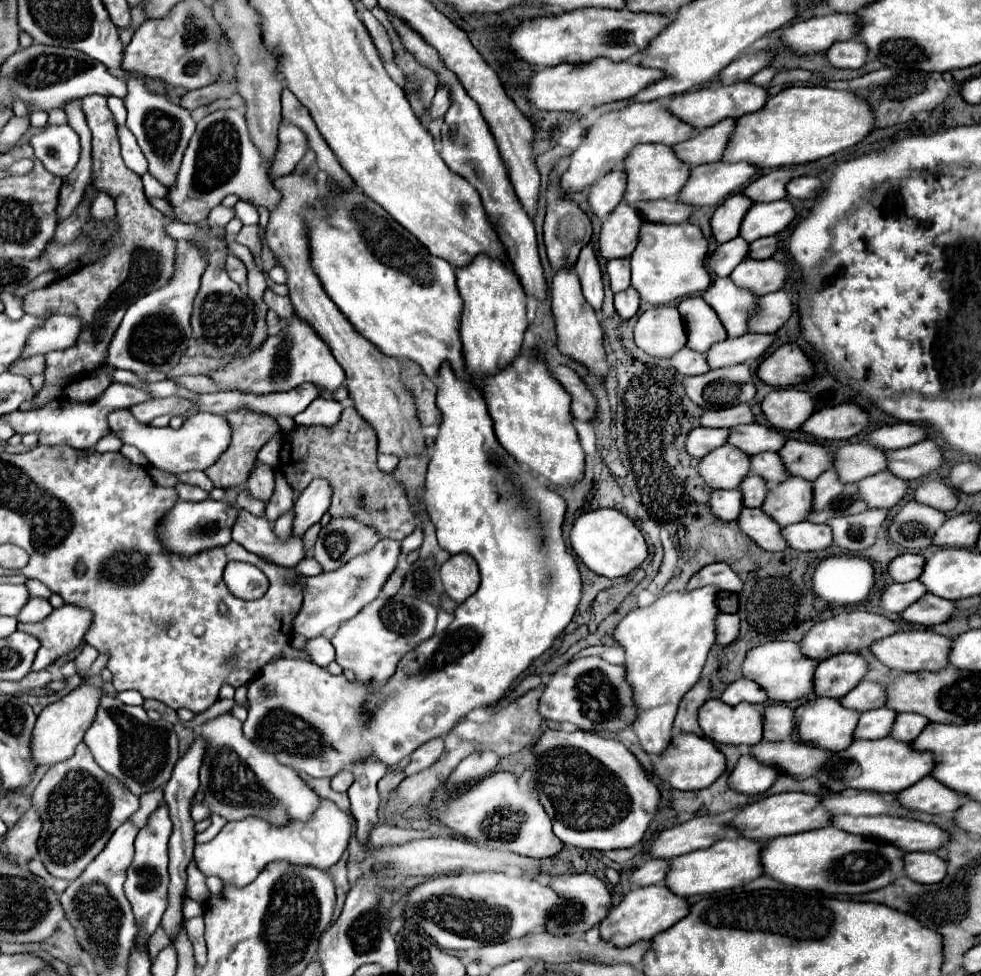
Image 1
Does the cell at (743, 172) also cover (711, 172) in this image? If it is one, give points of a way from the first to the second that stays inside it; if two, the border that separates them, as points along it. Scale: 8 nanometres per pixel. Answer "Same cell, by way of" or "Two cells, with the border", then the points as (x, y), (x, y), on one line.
Same cell, by way of (727, 172)

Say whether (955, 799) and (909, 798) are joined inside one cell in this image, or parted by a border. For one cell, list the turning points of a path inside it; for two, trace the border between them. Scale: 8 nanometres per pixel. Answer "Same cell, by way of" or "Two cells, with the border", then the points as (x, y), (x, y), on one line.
Same cell, by way of (915, 793)

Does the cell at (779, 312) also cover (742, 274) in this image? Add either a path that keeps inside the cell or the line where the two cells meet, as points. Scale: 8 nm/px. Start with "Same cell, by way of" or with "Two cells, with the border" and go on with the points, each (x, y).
Two cells, with the border (757, 298), (763, 297), (765, 294), (774, 293), (774, 291), (779, 291), (783, 288), (786, 288)

